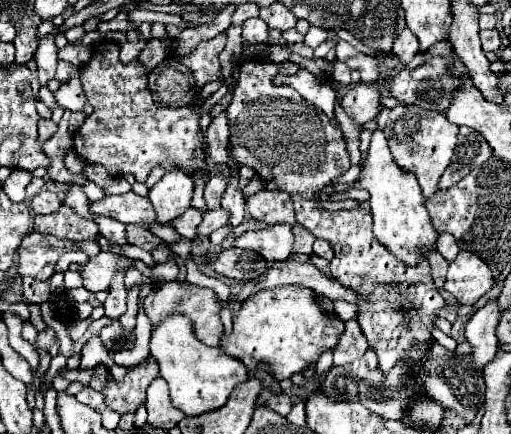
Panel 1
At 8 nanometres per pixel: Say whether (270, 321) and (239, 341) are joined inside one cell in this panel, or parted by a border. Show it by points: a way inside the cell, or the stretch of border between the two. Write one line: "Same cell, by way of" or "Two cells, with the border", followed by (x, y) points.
Same cell, by way of (273, 329)

